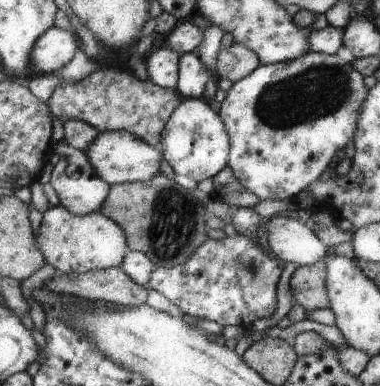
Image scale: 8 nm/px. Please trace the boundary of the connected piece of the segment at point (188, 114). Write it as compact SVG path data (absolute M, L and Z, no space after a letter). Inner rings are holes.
M205 97L184 98L164 129L160 147L175 173L199 182L216 176L228 165L232 141L224 118L213 109L211 101Z

